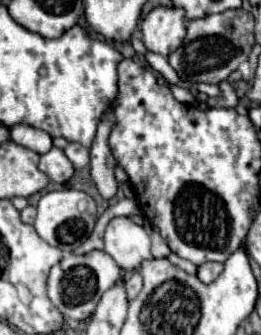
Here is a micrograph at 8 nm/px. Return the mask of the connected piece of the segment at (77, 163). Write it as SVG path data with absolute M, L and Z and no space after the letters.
M68 142L68 146L64 148L64 154L68 156L68 160L74 164L76 170L84 168L88 162L90 162L90 156L88 156L88 150L84 146L80 146L78 142Z

